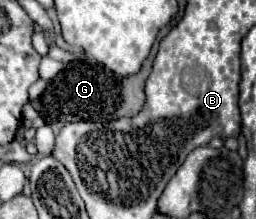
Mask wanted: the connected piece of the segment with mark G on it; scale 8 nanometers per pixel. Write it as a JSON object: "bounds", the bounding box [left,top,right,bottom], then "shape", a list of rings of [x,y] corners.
{"bounds":[40,27,169,122],"shape":[[[165,27],[158,33],[157,39],[152,46],[148,60],[144,62],[142,70],[134,76],[114,76],[110,70],[104,70],[102,64],[96,62],[88,62],[88,60],[78,60],[78,62],[70,62],[66,70],[62,70],[56,78],[50,80],[50,86],[44,90],[44,102],[40,96],[40,114],[44,116],[46,122],[78,122],[78,120],[92,120],[92,122],[110,122],[116,118],[130,118],[136,116],[144,102],[146,102],[146,94],[144,94],[144,84],[152,72],[152,62],[156,58],[158,45],[162,38],[169,32],[169,27]]]}

